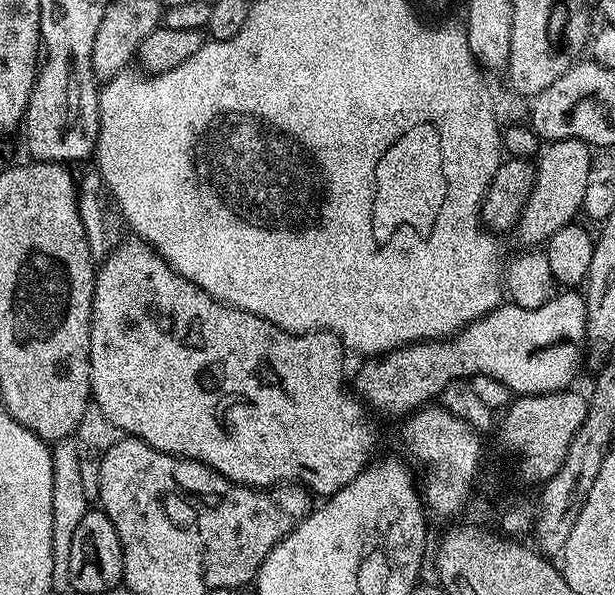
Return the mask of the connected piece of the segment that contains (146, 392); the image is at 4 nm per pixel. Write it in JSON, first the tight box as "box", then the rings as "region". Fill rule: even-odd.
{"box":[91,240,375,499],"region":[[[130,240],[121,242],[115,250],[112,248],[102,258],[103,265],[101,261],[95,275],[95,298],[91,308],[91,395],[94,404],[98,405],[101,411],[105,411],[109,423],[116,425],[120,434],[137,437],[162,453],[187,457],[190,461],[210,465],[239,485],[249,485],[253,489],[270,489],[284,483],[298,483],[319,499],[331,497],[341,487],[357,479],[362,469],[372,464],[375,429],[367,418],[368,406],[350,388],[343,389],[345,350],[337,335],[287,333],[281,327],[249,311],[224,305],[223,302],[210,297],[201,287],[173,271],[173,267],[167,265],[167,260],[155,252],[146,241]]]}

